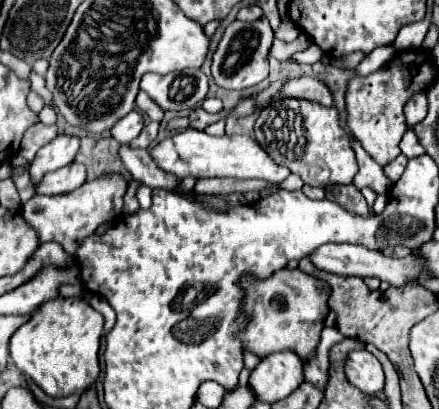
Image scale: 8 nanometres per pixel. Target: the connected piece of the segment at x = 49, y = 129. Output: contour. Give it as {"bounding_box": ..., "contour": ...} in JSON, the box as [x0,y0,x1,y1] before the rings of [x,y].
{"bounding_box":[20,123,56,163],"contour":[[[36,123],[34,127],[30,127],[26,133],[24,133],[24,139],[22,139],[22,145],[20,145],[20,155],[28,159],[28,163],[34,159],[36,151],[40,147],[44,147],[46,143],[50,143],[52,139],[56,137],[56,125],[40,125]]]}

